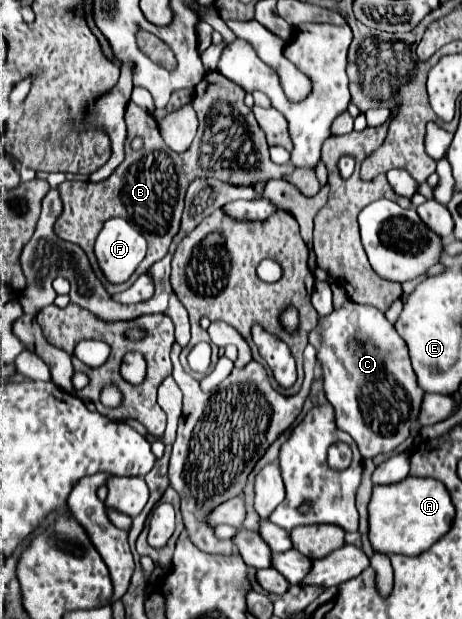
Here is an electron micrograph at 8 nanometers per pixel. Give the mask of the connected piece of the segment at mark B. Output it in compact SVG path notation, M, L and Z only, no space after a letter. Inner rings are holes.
M202 79L194 93L194 109L198 113L200 127L190 149L184 153L174 153L172 149L168 149L158 133L154 117L140 109L136 103L128 103L128 141L125 143L124 163L102 183L64 181L58 187L64 201L64 213L62 219L58 219L56 233L64 235L66 241L82 245L88 257L92 257L94 241L102 225L112 217L122 217L132 223L134 229L138 229L148 241L148 253L142 261L142 267L150 267L154 261L162 259L168 253L168 241L172 241L172 237L178 233L186 185L194 177L218 177L234 185L286 179L306 195L316 195L320 191L320 181L312 167L272 163L264 133L258 127L252 109L244 105L244 97L246 91L230 79ZM134 137L140 137L144 141L139 151L131 148Z

